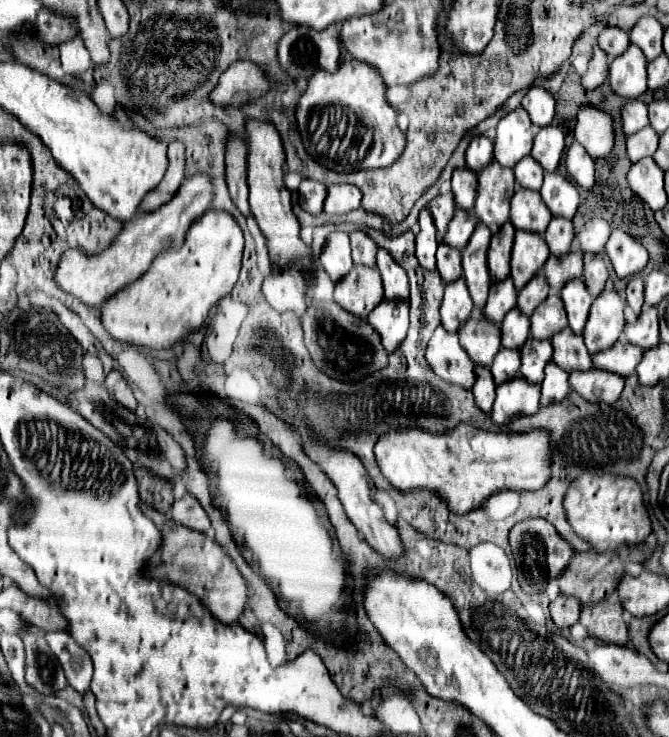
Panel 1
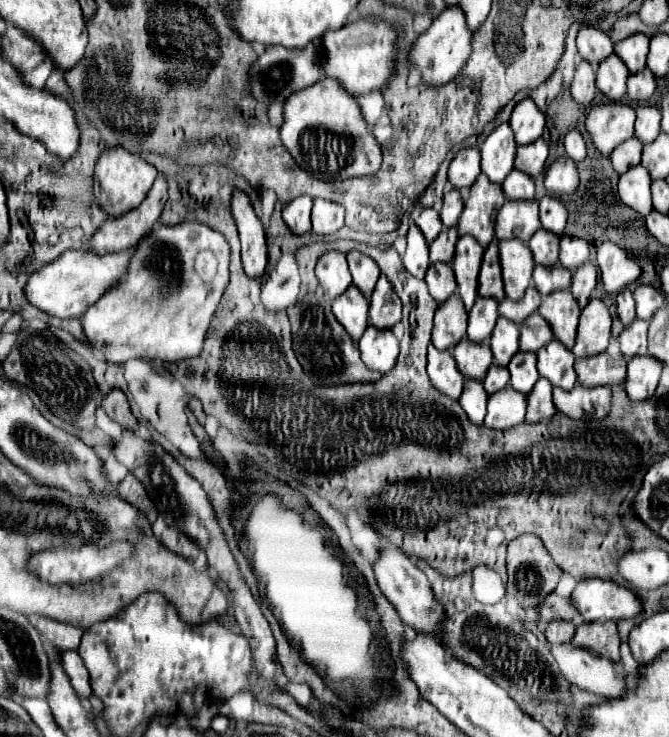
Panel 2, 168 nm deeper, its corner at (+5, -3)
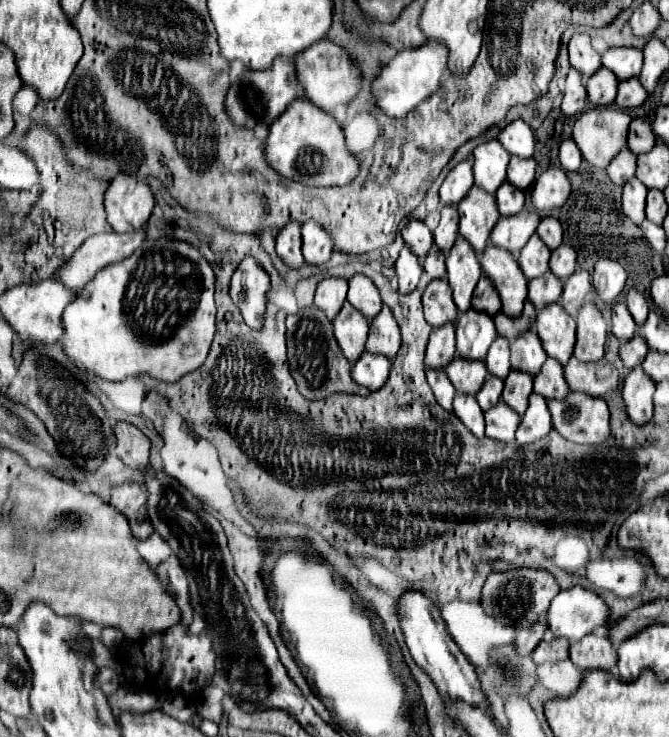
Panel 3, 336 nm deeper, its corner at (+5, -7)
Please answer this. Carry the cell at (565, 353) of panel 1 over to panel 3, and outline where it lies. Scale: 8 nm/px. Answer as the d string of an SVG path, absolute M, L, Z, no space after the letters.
M551 357L541 367L541 373L533 379L533 393L545 397L545 399L561 399L569 393L569 387L565 385L563 367L559 361L553 361Z

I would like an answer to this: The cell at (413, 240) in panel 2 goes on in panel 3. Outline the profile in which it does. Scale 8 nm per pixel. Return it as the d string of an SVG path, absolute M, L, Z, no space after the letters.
M403 247L397 261L395 261L395 273L397 273L397 281L399 281L399 293L411 293L417 283L419 277L423 275L419 257L413 257L413 253L409 253L409 247Z

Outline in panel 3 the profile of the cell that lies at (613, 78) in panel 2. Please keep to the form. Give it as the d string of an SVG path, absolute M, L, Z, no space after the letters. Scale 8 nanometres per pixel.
M601 67L585 83L589 103L591 105L611 105L617 95L617 83L619 83L617 77L613 77L613 73L609 73L609 69Z

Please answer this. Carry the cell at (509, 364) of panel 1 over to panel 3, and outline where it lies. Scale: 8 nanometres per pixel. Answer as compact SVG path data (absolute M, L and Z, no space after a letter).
M489 375L487 381L485 381L485 385L481 387L481 391L477 393L477 403L479 403L479 407L481 407L483 411L495 407L497 401L499 401L499 397L501 397L501 391L503 391L503 381L501 381L499 377Z

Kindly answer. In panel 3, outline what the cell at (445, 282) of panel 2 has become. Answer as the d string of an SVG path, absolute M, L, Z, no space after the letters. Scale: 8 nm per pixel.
M437 279L427 285L423 293L423 313L425 321L435 329L457 321L459 313L453 305L453 297L449 293L449 285L445 285L445 279Z

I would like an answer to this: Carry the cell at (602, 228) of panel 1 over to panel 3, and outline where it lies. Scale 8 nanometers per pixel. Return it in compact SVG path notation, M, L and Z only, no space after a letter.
M561 245L555 251L551 251L551 259L549 259L549 271L559 277L561 281L565 281L577 267L577 253L573 251L571 245Z

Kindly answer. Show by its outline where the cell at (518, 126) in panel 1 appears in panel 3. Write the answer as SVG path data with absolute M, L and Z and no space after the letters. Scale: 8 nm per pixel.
M487 141L475 147L473 151L473 177L475 185L487 193L495 193L497 185L505 181L505 169L509 163L509 153L505 153L499 141Z

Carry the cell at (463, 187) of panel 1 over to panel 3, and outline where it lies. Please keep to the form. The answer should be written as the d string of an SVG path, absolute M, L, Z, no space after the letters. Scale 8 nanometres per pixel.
M441 207L441 221L433 231L433 241L443 253L449 253L457 241L457 207Z

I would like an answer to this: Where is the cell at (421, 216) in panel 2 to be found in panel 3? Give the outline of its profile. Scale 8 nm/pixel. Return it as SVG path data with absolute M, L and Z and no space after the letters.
M417 219L407 221L407 225L401 229L401 235L403 235L405 245L409 245L409 249L411 249L419 259L425 257L425 253L429 253L431 245L433 245L433 235L431 235L431 231L427 229L427 225L425 225L423 221L417 221Z

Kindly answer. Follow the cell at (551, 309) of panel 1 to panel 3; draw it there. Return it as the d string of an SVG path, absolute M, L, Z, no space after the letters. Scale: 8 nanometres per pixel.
M535 331L523 333L517 337L517 341L511 341L511 369L537 375L541 365L547 359L547 353L543 351L541 339L537 337Z

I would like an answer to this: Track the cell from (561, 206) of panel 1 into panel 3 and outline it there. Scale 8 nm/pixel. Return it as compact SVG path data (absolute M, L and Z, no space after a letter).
M547 217L539 223L537 227L537 235L541 237L541 241L549 247L549 249L557 249L561 245L561 239L563 239L563 229L561 229L561 223L553 217Z

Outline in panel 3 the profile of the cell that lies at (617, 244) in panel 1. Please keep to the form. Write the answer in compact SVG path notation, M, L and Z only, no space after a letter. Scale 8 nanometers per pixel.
M599 259L595 263L595 273L593 273L593 287L597 291L597 295L605 301L611 303L625 287L627 281L627 273L625 269L613 261L613 259Z

